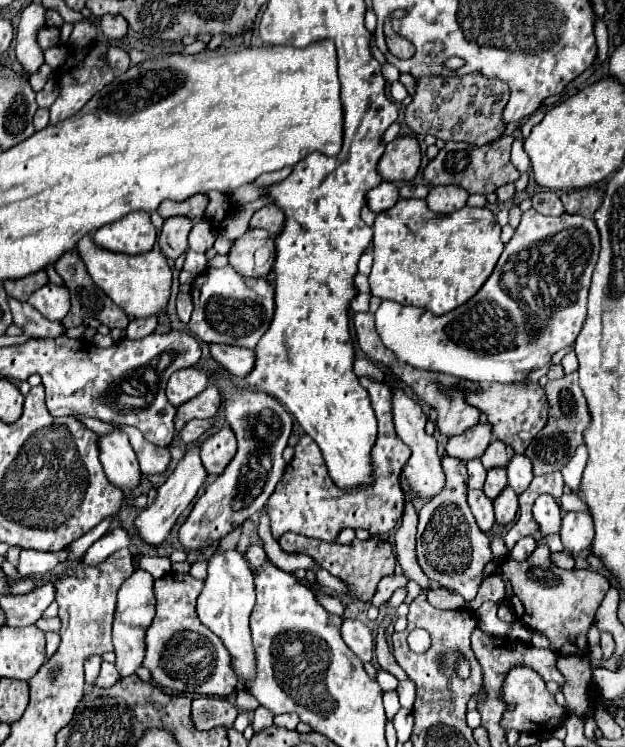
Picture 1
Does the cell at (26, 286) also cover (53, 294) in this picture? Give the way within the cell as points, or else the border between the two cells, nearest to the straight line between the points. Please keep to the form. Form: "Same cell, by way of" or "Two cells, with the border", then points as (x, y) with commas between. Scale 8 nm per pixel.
Two cells, with the border (27, 301), (33, 292), (36, 292), (50, 281)

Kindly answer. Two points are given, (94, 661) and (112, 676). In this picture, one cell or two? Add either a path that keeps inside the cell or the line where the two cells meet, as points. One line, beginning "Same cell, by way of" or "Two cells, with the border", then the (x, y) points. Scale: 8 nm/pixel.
Two cells, with the border (94, 685), (97, 676), (99, 676), (100, 674), (101, 664), (104, 662)

